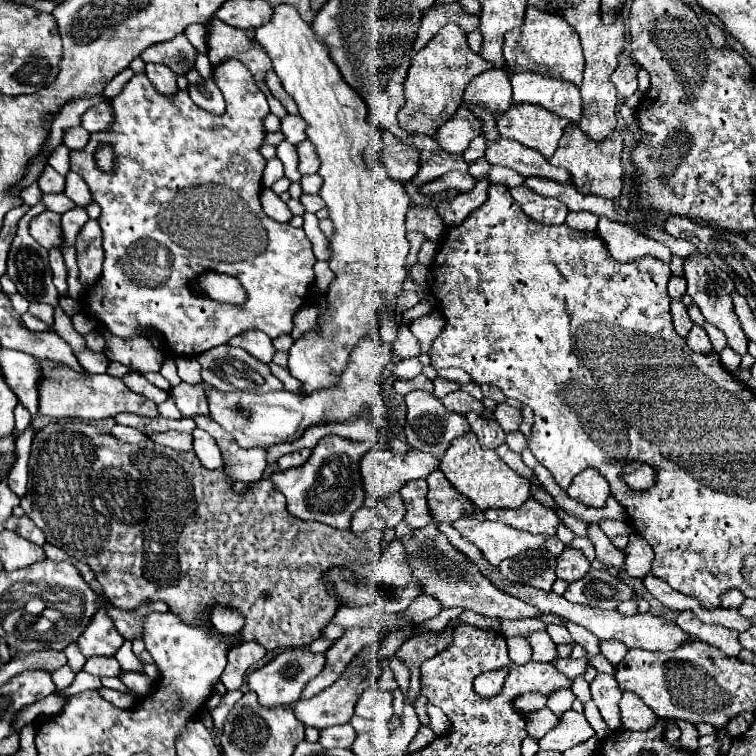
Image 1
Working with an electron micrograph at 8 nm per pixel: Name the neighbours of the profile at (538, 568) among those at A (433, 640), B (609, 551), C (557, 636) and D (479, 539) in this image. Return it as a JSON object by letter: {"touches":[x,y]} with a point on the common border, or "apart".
{"A":"apart","B":"apart","C":"apart","D":{"touches":[519,553]}}

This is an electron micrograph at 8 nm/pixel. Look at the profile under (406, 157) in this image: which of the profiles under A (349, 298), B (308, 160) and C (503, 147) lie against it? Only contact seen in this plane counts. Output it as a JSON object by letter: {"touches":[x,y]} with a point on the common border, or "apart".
{"A":{"touches":[387,172]},"B":"apart","C":"apart"}

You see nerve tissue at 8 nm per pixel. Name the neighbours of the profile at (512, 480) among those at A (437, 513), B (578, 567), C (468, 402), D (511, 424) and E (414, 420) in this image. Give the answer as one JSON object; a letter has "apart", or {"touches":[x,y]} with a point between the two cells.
{"A":{"touches":[456,489]},"B":"apart","C":"apart","D":"apart","E":{"touches":[452,440]}}

